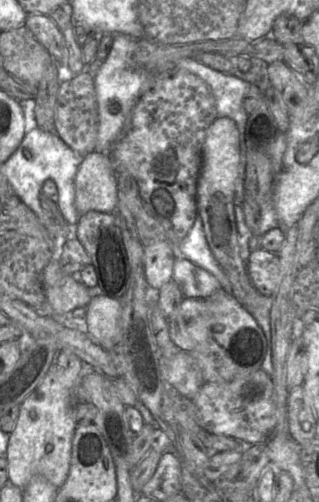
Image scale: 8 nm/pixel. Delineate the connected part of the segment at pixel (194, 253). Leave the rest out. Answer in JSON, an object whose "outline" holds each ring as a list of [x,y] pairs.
{"outline":[[[197,215],[188,234],[175,246],[179,255],[207,270],[221,284],[222,289],[232,294],[232,285],[215,259],[206,240],[202,219]]]}

